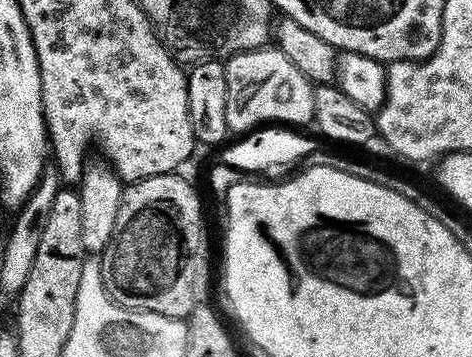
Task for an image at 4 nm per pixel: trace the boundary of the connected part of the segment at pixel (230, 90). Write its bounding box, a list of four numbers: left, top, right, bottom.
[225,48,315,132]

